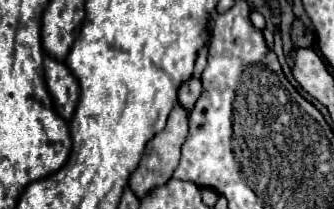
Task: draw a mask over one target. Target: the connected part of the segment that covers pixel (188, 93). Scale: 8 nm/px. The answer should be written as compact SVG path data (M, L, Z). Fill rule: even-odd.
M189 78L187 82L183 82L179 86L179 102L187 110L191 110L191 106L197 102L199 94L201 94L201 80L199 78Z

